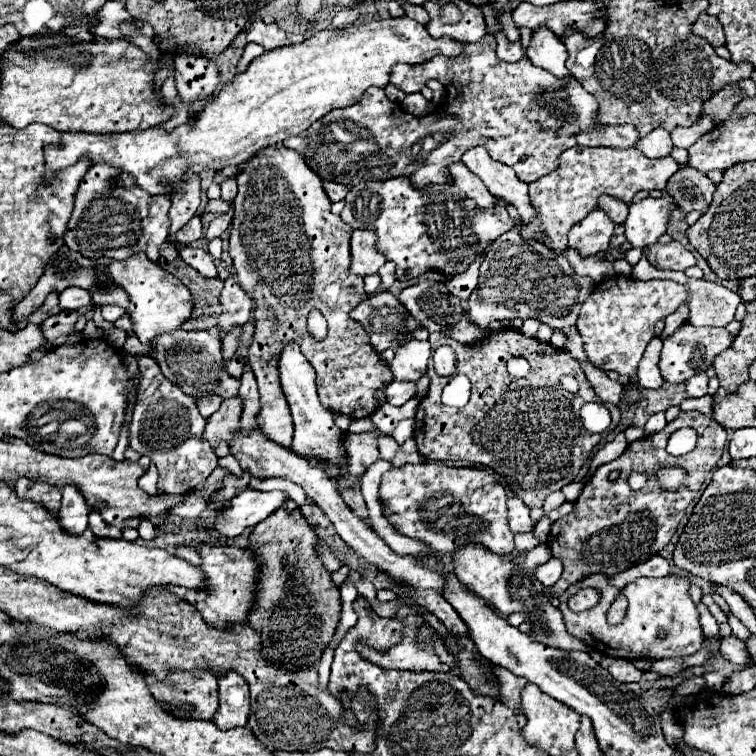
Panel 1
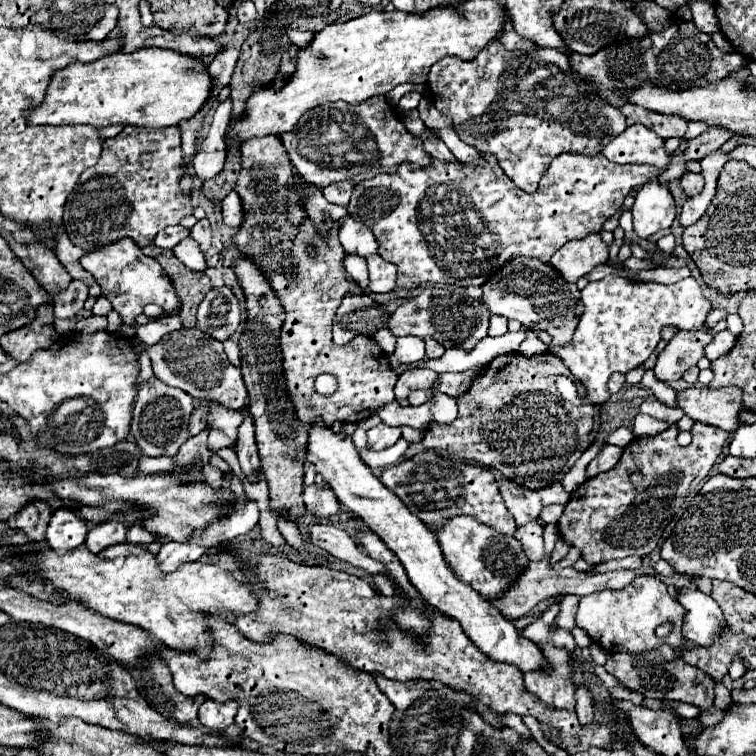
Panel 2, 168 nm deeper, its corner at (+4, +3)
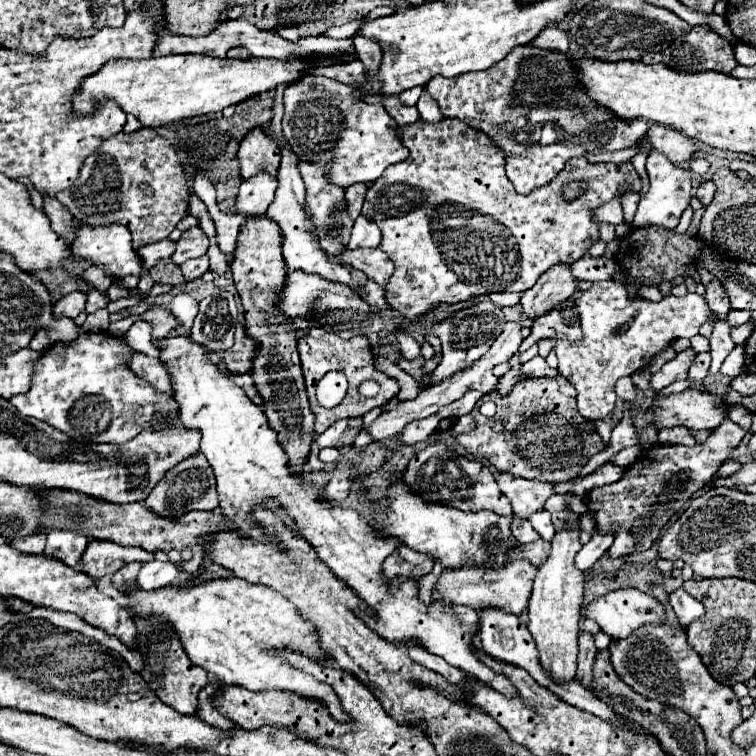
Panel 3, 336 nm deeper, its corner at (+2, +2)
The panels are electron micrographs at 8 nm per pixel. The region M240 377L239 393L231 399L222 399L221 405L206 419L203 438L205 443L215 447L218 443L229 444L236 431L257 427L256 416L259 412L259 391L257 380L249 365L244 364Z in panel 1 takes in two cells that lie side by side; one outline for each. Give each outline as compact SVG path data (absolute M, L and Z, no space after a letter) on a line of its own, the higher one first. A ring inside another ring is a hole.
M244 364L244 371L240 377L239 393L243 397L244 405L241 414L241 427L243 430L257 427L256 416L259 412L259 391L257 388L257 380L254 377L249 365Z
M231 396L231 399L222 399L221 405L206 419L203 438L205 443L215 447L218 443L229 444L236 431L241 428L241 414L243 412L243 397Z

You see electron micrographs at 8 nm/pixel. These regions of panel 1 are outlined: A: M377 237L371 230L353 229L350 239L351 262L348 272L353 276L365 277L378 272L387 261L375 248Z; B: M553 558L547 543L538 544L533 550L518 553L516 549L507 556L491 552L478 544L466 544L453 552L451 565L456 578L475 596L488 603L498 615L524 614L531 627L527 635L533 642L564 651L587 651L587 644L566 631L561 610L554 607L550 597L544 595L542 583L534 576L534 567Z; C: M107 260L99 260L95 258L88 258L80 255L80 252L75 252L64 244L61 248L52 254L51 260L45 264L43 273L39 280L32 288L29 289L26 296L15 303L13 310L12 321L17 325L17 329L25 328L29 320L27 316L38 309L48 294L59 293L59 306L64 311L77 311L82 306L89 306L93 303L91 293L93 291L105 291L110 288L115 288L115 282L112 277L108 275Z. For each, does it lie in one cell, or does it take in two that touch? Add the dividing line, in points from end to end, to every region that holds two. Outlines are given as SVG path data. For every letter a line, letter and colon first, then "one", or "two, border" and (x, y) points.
A: one
B: one
C: two, border (58, 292), (71, 286), (86, 288), (91, 292)

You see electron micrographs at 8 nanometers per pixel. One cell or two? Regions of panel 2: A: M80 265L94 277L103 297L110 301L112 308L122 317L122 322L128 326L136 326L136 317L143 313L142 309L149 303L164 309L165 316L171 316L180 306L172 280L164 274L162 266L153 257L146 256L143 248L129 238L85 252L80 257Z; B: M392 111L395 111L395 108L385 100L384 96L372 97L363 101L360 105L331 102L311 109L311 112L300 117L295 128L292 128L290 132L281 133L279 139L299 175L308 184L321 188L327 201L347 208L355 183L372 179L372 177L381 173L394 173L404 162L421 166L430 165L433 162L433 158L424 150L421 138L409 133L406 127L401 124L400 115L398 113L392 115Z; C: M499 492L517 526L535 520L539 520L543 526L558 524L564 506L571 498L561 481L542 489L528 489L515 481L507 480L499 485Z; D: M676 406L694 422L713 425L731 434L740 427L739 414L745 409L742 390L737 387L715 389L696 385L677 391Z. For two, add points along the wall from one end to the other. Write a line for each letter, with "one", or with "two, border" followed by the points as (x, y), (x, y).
A: one
B: two, border (354, 184), (349, 180), (341, 180), (321, 188)
C: two, border (563, 506), (560, 503), (548, 504), (539, 513), (539, 519)
D: one

